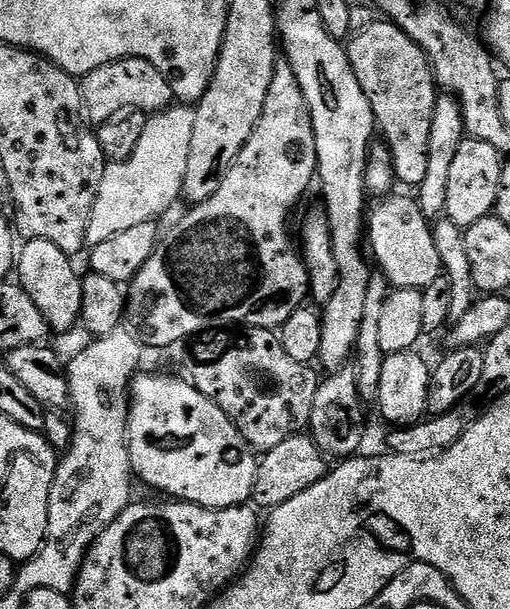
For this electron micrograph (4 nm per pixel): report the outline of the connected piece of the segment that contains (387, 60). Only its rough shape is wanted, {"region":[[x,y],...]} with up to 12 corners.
{"region":[[375,20],[349,39],[390,137],[397,181],[428,176],[440,87],[408,32]]}

